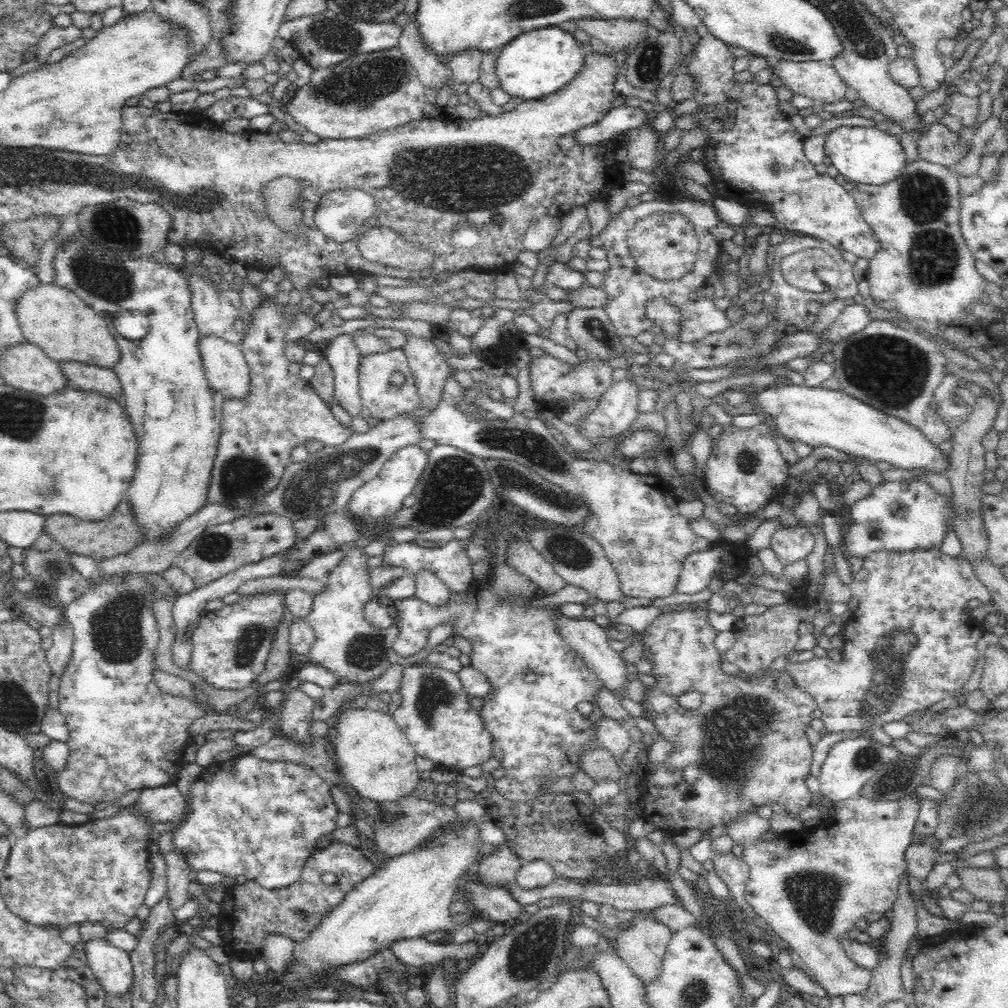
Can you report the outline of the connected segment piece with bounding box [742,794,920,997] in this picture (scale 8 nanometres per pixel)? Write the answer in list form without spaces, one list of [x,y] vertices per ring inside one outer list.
[[[859,794],[857,797],[835,803],[831,809],[829,820],[819,821],[818,826],[807,827],[799,832],[790,831],[786,834],[777,835],[776,838],[774,838],[774,842],[764,840],[768,834],[772,834],[770,830],[762,834],[758,840],[752,842],[750,846],[746,846],[743,850],[742,859],[746,864],[749,864],[749,879],[746,881],[744,892],[746,902],[752,906],[754,912],[756,912],[762,920],[765,920],[765,923],[770,926],[784,942],[799,954],[808,968],[810,968],[816,976],[816,982],[826,989],[830,997],[861,993],[870,986],[873,971],[858,966],[857,963],[846,954],[838,938],[847,938],[849,936],[848,932],[850,932],[852,928],[855,928],[854,924],[856,924],[860,918],[864,918],[868,912],[887,914],[890,908],[892,908],[892,904],[896,902],[898,884],[900,884],[900,880],[902,880],[902,876],[904,876],[904,872],[907,870],[904,855],[906,848],[908,848],[912,842],[913,830],[919,808],[919,797],[916,794],[911,796],[893,796],[890,799],[878,799],[878,797],[866,797]]]

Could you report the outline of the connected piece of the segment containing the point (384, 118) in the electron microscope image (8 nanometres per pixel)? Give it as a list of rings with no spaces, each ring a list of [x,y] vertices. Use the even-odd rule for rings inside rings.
[[[394,47],[355,54],[338,64],[313,69],[309,81],[298,87],[298,91],[283,110],[286,115],[290,114],[294,121],[303,126],[304,130],[316,134],[321,139],[359,139],[422,119],[422,108],[427,102],[424,92],[425,88],[417,75],[417,70],[399,47]]]

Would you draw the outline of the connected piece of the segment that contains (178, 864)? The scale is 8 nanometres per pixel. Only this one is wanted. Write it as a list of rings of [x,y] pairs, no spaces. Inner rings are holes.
[[[175,850],[170,851],[164,856],[167,864],[167,890],[165,896],[168,897],[172,912],[176,912],[189,898],[188,884],[191,868],[185,862],[184,857],[180,856]]]

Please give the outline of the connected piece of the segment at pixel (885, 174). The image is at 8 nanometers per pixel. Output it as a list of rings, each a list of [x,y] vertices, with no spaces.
[[[840,126],[826,134],[824,154],[846,181],[862,184],[884,184],[896,175],[907,160],[898,137],[876,127]]]

